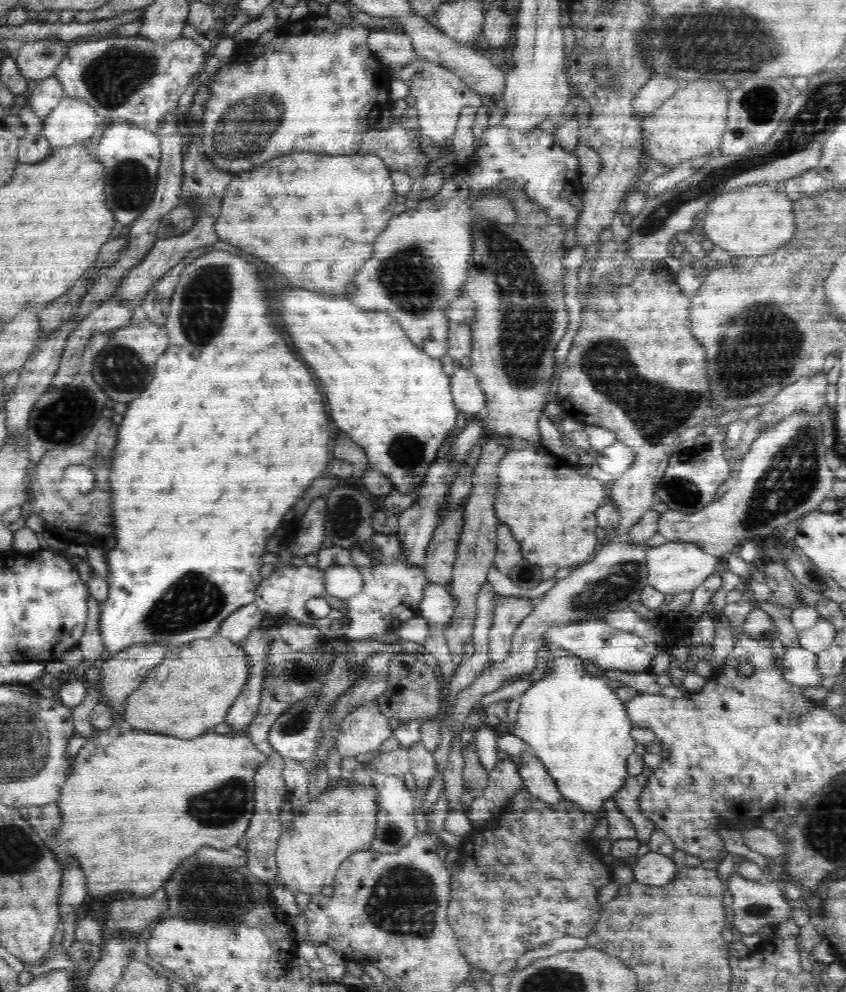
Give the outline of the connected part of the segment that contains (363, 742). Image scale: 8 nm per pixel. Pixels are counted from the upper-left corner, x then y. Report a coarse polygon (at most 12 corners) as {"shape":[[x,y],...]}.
{"shape":[[376,701],[352,710],[335,742],[348,758],[393,736]]}

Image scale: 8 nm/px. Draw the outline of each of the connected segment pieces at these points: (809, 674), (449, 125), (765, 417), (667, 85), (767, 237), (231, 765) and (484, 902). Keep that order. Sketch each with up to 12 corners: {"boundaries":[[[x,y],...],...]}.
{"boundaries":[[[793,642],[783,659],[783,679],[821,686],[818,654]],[[417,59],[394,78],[410,87],[420,135],[442,147],[480,94],[449,68]],[[828,377],[799,378],[757,417],[772,426],[805,412],[818,416],[826,405]],[[663,74],[650,80],[633,98],[632,111],[649,118],[679,88]],[[768,183],[708,202],[697,231],[732,258],[793,238],[793,203]],[[95,732],[48,846],[94,898],[240,844],[248,734]],[[518,790],[465,836],[447,919],[470,966],[585,939],[598,818]]]}

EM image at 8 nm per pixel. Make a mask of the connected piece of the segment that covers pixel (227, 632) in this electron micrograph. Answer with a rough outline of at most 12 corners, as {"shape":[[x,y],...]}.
{"shape":[[254,603],[221,623],[220,636],[242,645],[264,621]]}

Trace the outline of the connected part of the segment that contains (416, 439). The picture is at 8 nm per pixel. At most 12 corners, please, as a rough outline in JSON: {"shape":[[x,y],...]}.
{"shape":[[276,290],[334,424],[398,492],[460,411],[388,314]]}

